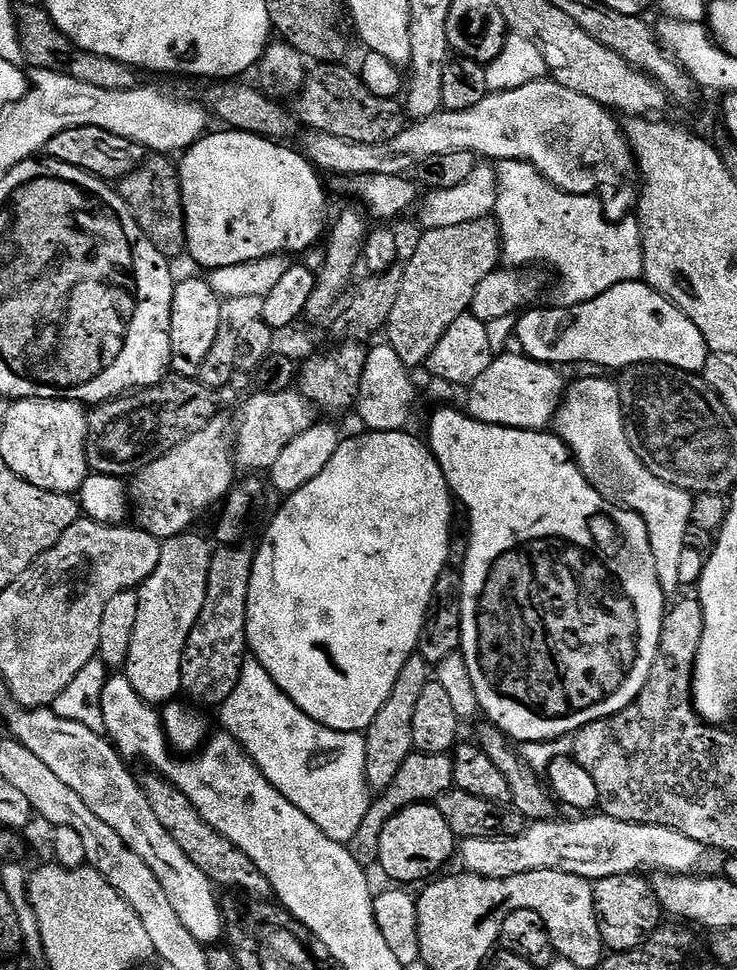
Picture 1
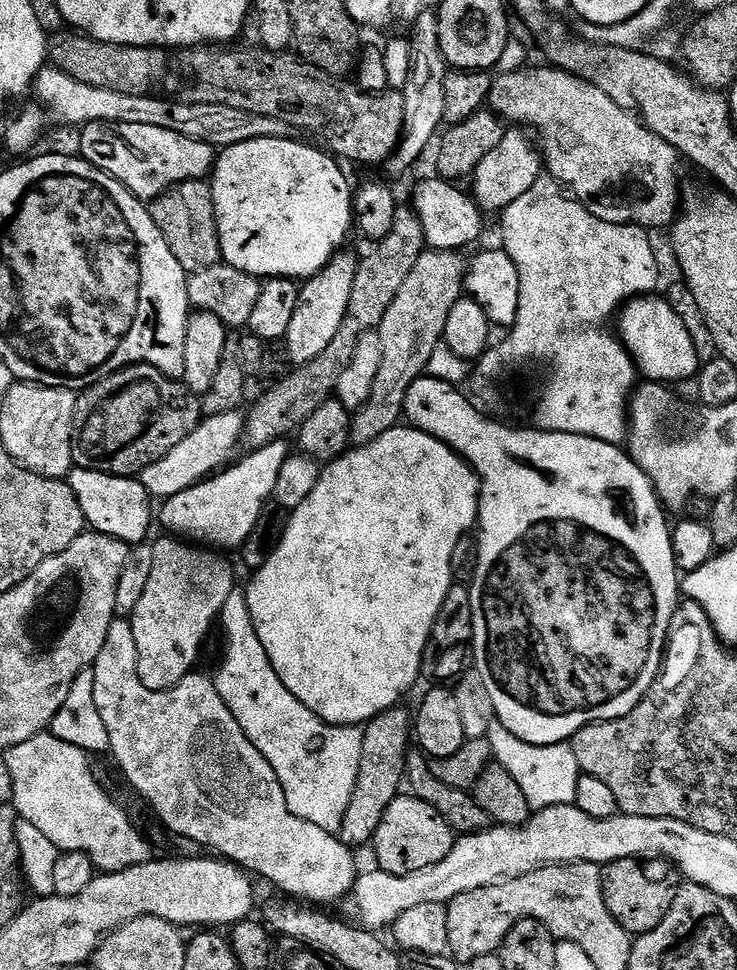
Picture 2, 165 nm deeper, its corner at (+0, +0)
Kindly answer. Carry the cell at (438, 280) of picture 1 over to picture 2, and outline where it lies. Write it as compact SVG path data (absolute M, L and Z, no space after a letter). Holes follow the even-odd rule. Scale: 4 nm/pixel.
M425 250L418 262L414 262L414 270L406 274L406 282L402 282L402 290L398 290L394 302L390 302L390 310L386 310L378 329L382 342L382 366L378 366L370 398L351 413L350 440L353 445L374 442L374 438L401 423L406 390L410 390L417 378L425 375L431 355L444 339L446 318L465 291L466 260L460 256L463 255L456 250Z

